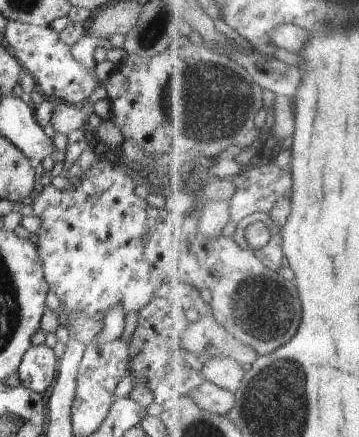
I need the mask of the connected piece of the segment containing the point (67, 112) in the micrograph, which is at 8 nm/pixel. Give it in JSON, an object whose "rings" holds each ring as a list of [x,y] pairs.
{"rings":[[[88,98],[88,105],[68,104],[62,101],[54,103],[54,111],[50,124],[54,127],[56,133],[68,135],[71,131],[87,128],[88,117],[93,113],[93,105],[96,99]]]}

